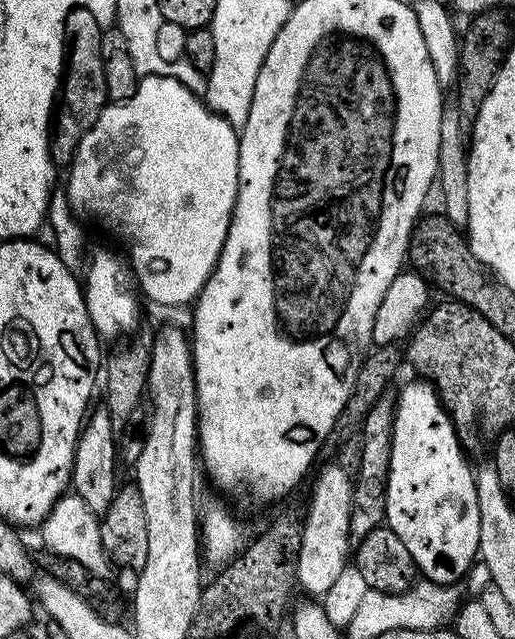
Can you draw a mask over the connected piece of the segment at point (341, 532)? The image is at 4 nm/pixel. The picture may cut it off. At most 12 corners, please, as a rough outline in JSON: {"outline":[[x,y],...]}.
{"outline":[[321,467],[306,507],[295,583],[323,598],[350,560],[354,480]]}

